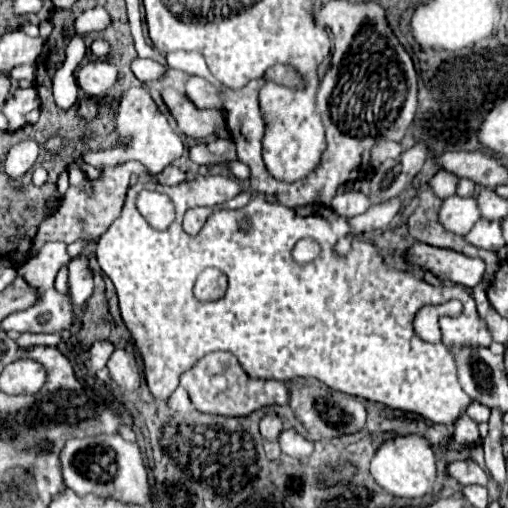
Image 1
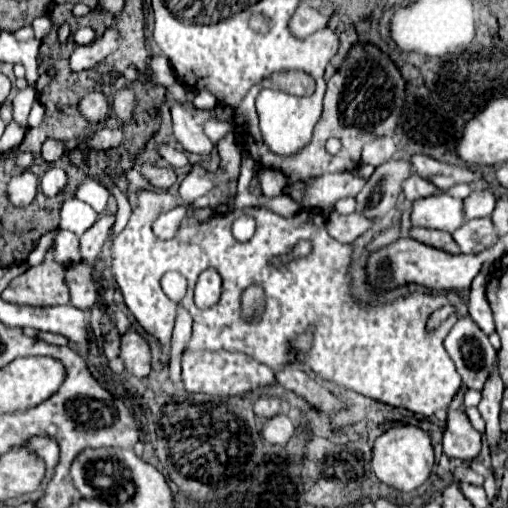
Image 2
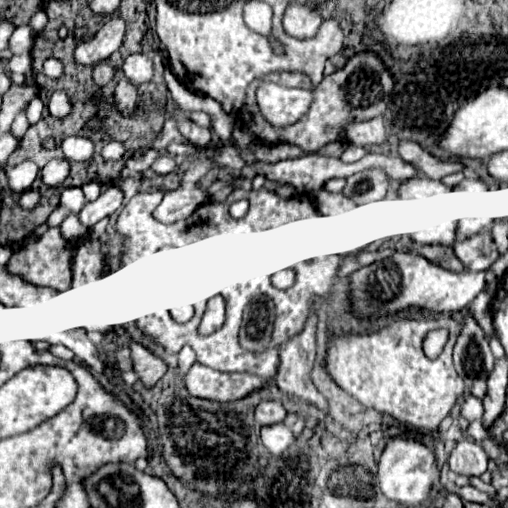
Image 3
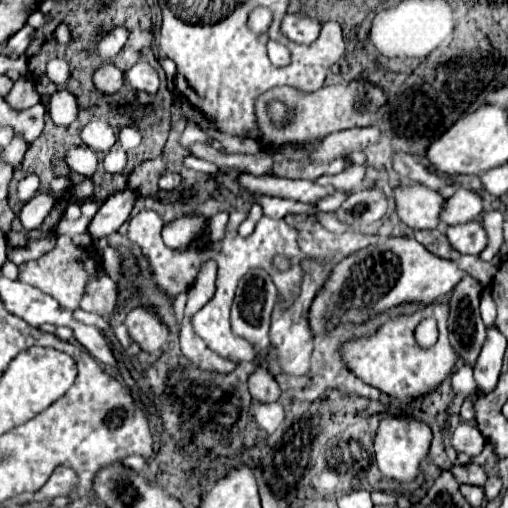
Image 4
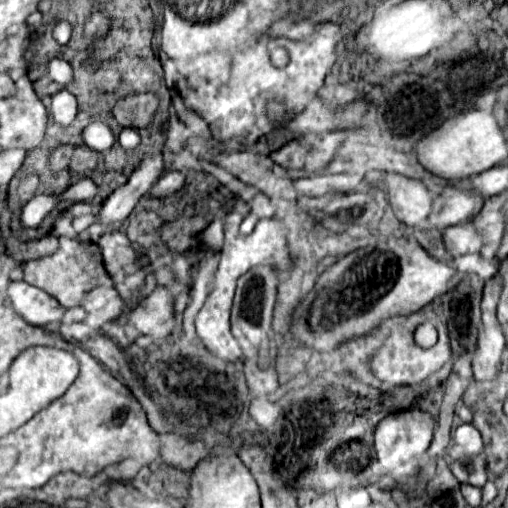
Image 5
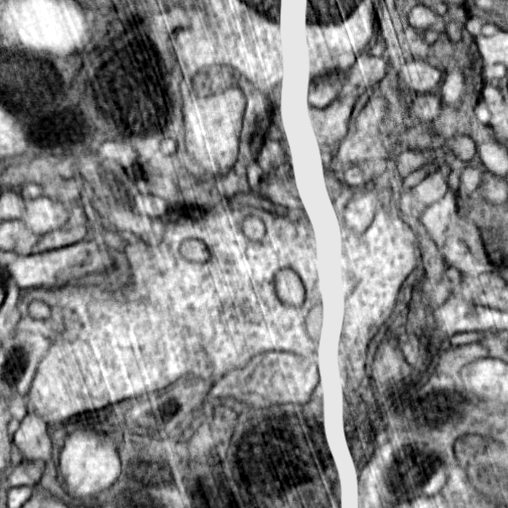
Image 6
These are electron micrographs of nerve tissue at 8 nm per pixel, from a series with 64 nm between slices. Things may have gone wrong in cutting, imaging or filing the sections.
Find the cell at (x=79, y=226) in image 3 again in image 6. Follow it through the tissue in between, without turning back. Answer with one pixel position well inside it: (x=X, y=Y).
(x=455, y=252)

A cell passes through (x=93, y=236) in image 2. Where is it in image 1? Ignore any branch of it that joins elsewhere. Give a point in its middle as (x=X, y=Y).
(x=81, y=277)

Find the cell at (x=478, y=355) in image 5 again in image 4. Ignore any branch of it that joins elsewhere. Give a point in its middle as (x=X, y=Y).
(x=489, y=363)

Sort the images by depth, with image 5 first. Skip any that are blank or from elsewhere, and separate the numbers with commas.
5, 4, 3, 2, 6, 1

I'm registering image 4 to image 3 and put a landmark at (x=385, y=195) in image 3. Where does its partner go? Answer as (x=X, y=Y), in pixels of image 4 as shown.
(x=389, y=212)

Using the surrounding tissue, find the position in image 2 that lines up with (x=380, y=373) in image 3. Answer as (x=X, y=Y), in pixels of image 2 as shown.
(x=377, y=359)

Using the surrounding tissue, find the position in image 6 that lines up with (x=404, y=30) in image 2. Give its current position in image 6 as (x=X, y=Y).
(x=92, y=31)

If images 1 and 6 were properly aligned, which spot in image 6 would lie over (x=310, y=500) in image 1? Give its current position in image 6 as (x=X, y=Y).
(x=179, y=502)

